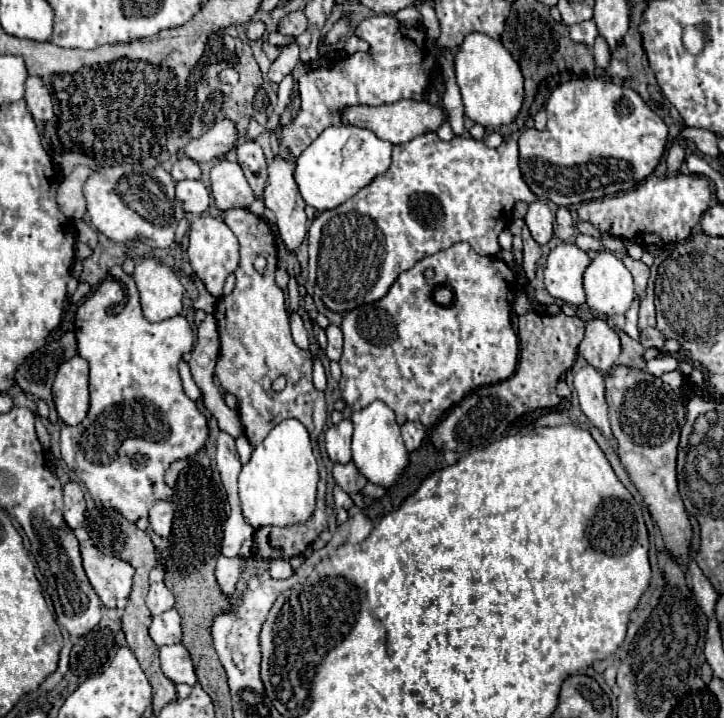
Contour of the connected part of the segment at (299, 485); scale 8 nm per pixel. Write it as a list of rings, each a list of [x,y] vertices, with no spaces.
[[[297,419],[281,421],[271,429],[259,447],[255,447],[247,465],[239,473],[239,497],[243,517],[255,529],[289,527],[305,523],[315,511],[317,495],[317,461],[311,451],[309,433]]]

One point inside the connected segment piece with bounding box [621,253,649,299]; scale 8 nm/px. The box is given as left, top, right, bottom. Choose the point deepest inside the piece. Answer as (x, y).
(640, 271)

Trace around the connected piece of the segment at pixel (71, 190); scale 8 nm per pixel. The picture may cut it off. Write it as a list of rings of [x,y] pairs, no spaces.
[[[77,165],[69,177],[65,177],[59,187],[57,187],[57,205],[61,213],[69,221],[81,221],[85,219],[85,197],[81,193],[83,181],[91,175],[93,171],[85,165]]]

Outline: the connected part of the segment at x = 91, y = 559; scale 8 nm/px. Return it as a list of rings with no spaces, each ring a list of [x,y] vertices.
[[[81,545],[85,573],[105,607],[115,607],[121,599],[129,597],[133,567],[115,557],[105,557],[95,545]]]

